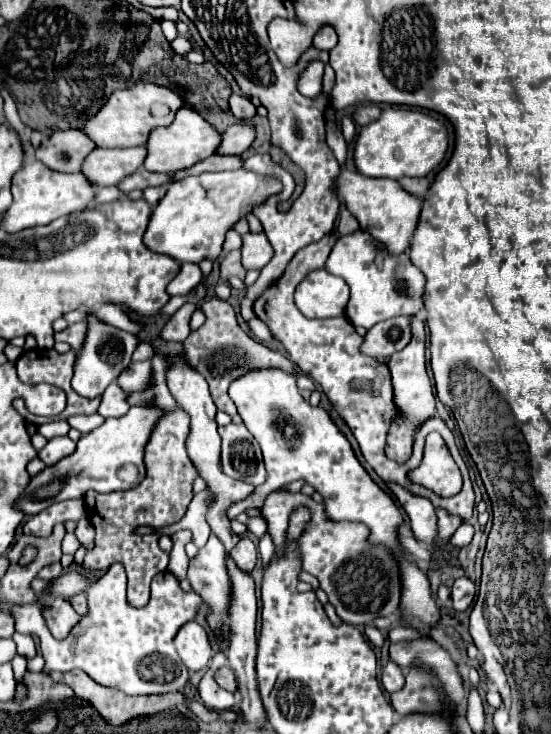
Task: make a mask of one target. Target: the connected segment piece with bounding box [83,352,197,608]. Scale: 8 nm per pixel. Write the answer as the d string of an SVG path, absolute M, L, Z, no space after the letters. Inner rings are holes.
M155 352L155 356L151 358L151 368L153 370L151 370L149 386L141 392L128 393L127 397L130 406L150 403L163 410L163 416L153 426L153 432L145 444L145 468L147 468L145 478L141 480L141 484L137 484L131 490L109 492L109 494L99 494L95 490L89 490L85 494L87 516L95 526L97 536L95 536L95 548L87 552L83 568L85 572L105 572L109 564L121 562L127 570L127 602L135 608L141 608L149 602L151 578L167 568L167 552L159 548L157 534L135 536L133 528L139 524L151 524L159 528L181 520L193 498L191 482L197 478L197 472L185 452L185 436L190 424L189 415L178 407L165 382L169 370L169 358Z

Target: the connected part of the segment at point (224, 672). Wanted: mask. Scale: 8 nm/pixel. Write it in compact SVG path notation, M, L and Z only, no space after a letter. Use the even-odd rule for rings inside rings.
M223 666L223 668L219 668L215 674L215 682L221 686L221 688L225 688L225 690L229 690L229 692L235 692L235 682L233 682L233 672L227 668L227 666Z

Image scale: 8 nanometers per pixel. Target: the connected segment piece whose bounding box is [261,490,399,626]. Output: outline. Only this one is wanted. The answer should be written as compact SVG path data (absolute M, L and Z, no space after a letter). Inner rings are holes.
M275 490L267 496L265 504L263 504L263 518L269 524L269 534L275 546L275 556L282 557L285 554L284 542L287 537L287 528L291 512L297 510L299 506L305 506L311 512L311 518L307 522L307 526L303 528L299 540L297 540L297 550L301 554L301 568L303 572L313 574L319 580L321 590L327 594L329 602L335 606L337 616L345 622L345 624L371 624L375 618L379 616L391 616L393 612L397 612L397 604L399 604L399 576L397 576L397 564L395 560L385 552L385 548L381 546L373 546L367 542L369 530L365 530L363 524L353 524L353 522L337 522L333 524L331 520L325 518L325 512L321 508L321 504L313 502L309 496L303 494L289 494L283 490Z

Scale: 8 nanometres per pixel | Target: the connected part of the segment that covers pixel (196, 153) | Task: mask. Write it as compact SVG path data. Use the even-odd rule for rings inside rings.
M181 108L181 112L177 112L175 120L169 126L151 130L143 168L149 172L175 172L181 168L189 168L195 162L211 156L217 150L219 142L221 142L221 134L213 130L209 122L205 122L195 110Z

